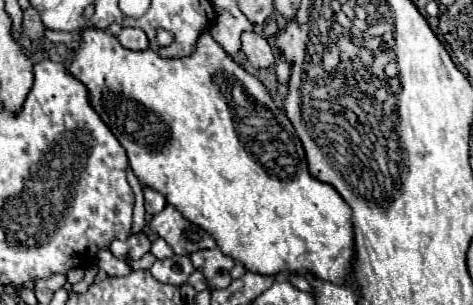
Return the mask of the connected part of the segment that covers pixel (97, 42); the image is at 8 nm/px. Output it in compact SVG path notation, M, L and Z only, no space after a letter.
M86 27L86 29L80 31L80 41L78 41L76 49L74 49L74 55L72 55L70 63L68 63L68 73L72 77L80 79L80 83L84 83L88 87L88 101L90 101L92 109L100 115L100 119L110 127L110 131L116 135L120 145L126 149L128 159L130 159L130 167L132 167L134 175L138 177L138 181L144 183L146 187L152 187L152 189L160 191L166 197L166 201L170 205L174 205L190 223L196 223L198 227L204 227L204 231L208 231L212 235L212 239L216 241L220 251L224 251L224 255L232 257L234 261L240 261L248 271L256 271L256 273L262 273L262 275L310 273L314 277L324 279L324 281L330 281L330 283L344 283L344 277L346 277L346 273L350 269L350 257L354 255L352 223L350 223L352 209L336 193L334 187L330 187L330 185L326 185L322 181L316 181L308 173L302 143L300 143L292 123L288 121L286 113L280 107L276 107L276 103L272 101L268 89L258 81L258 77L244 71L212 39L210 33L204 33L198 39L198 47L196 47L194 55L184 57L184 59L162 59L152 49L144 49L144 51L124 49L120 45L120 41L110 31L96 29L96 27Z

